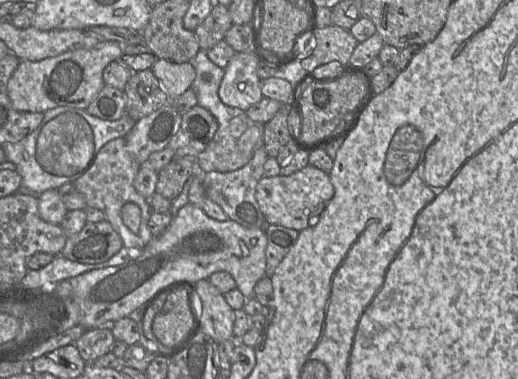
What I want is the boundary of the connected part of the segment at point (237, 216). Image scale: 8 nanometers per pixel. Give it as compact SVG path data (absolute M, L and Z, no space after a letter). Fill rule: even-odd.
M264 147L258 148L244 167L231 172L211 171L202 174L202 185L206 197L219 205L228 217L247 228L266 229L266 219L256 200L256 187L259 180L264 177L264 164L269 156Z

